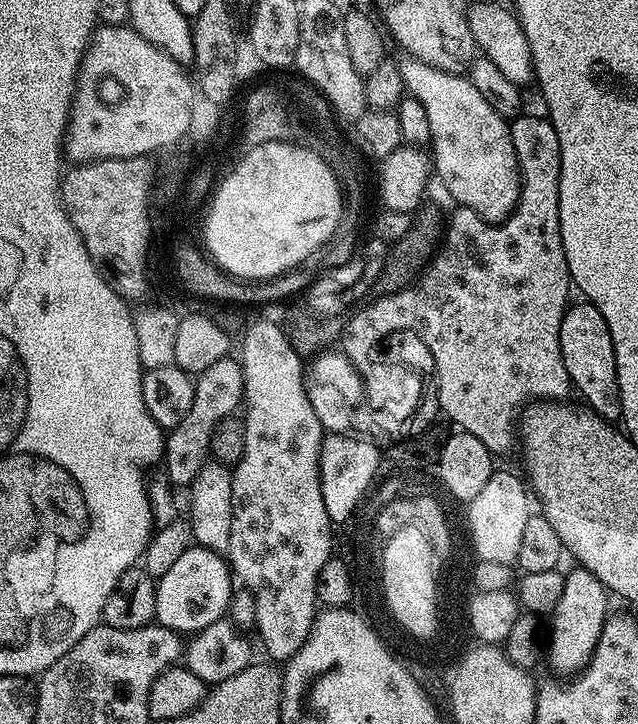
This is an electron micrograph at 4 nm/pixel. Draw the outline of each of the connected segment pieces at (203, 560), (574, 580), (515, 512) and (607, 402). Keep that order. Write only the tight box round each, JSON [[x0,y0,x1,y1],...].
[[155,546,234,634],[546,566,610,674],[467,471,530,565],[562,303,622,422]]

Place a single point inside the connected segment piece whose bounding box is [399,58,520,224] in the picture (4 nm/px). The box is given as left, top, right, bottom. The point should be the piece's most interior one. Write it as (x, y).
(471, 148)

